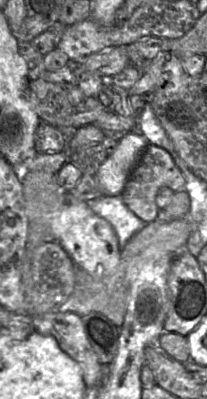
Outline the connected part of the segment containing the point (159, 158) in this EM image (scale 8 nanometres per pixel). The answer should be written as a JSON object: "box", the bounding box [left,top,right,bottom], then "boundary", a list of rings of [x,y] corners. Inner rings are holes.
{"box":[121,144,185,224],"boundary":[[[149,144],[131,171],[121,198],[125,205],[147,224],[158,219],[160,209],[156,204],[156,195],[162,187],[168,187],[174,192],[185,190],[185,179],[169,152]]]}

